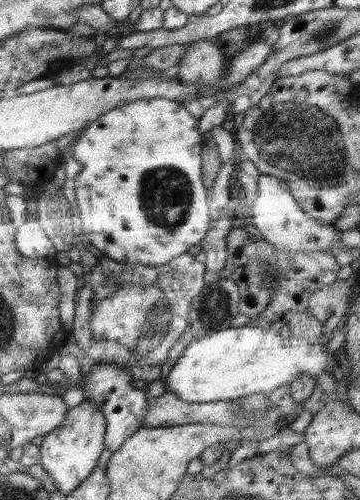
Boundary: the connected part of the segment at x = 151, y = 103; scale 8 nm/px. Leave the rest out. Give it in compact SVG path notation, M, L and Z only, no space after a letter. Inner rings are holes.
M164 97L137 100L122 105L101 115L96 121L91 122L85 128L72 149L72 156L81 165L81 171L74 177L77 207L79 207L82 234L109 259L123 262L125 265L137 266L159 266L169 263L175 257L184 255L190 247L198 245L209 233L210 227L210 195L202 182L202 135L199 133L199 120L195 119L185 106L180 102L171 101Z

